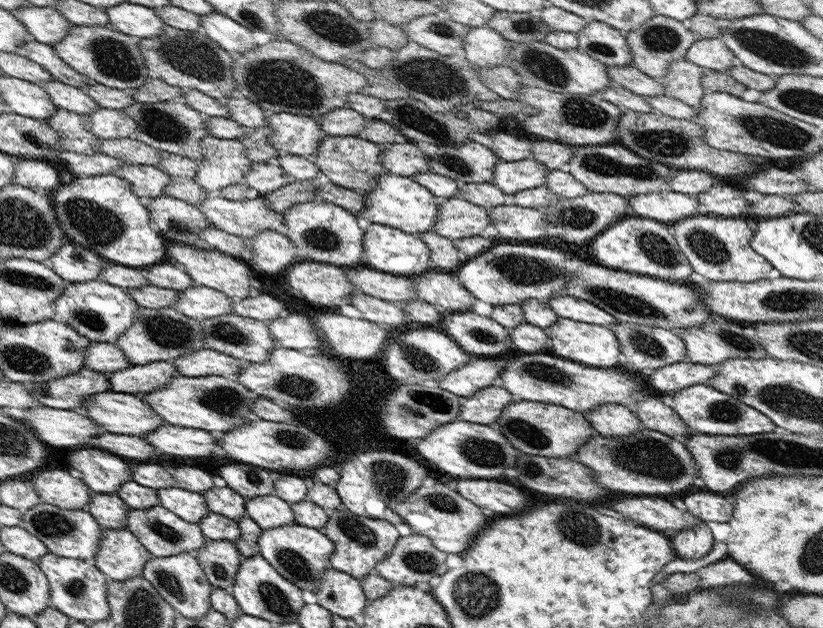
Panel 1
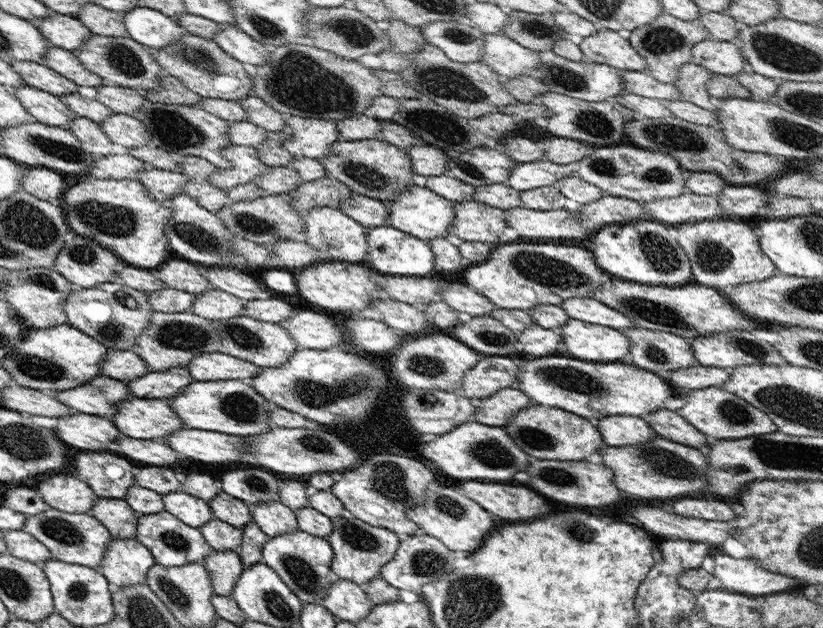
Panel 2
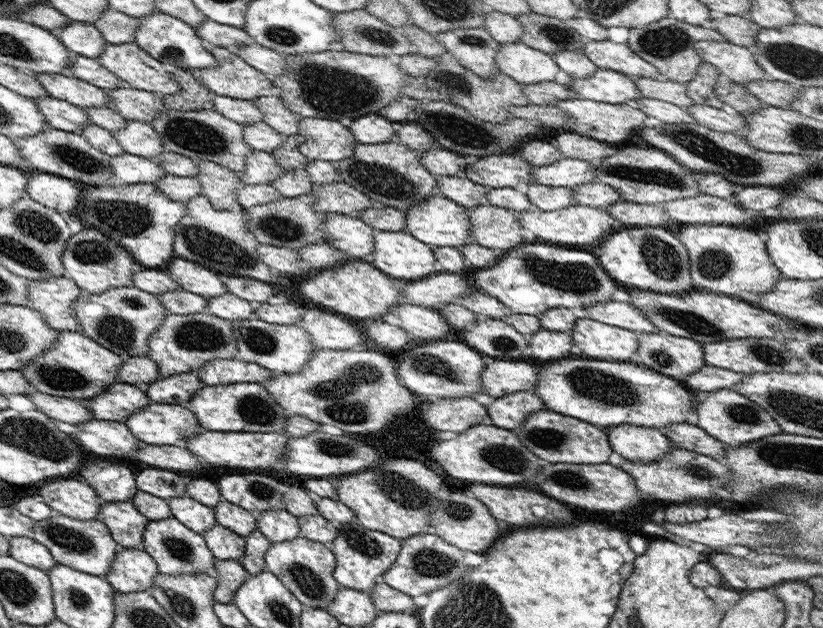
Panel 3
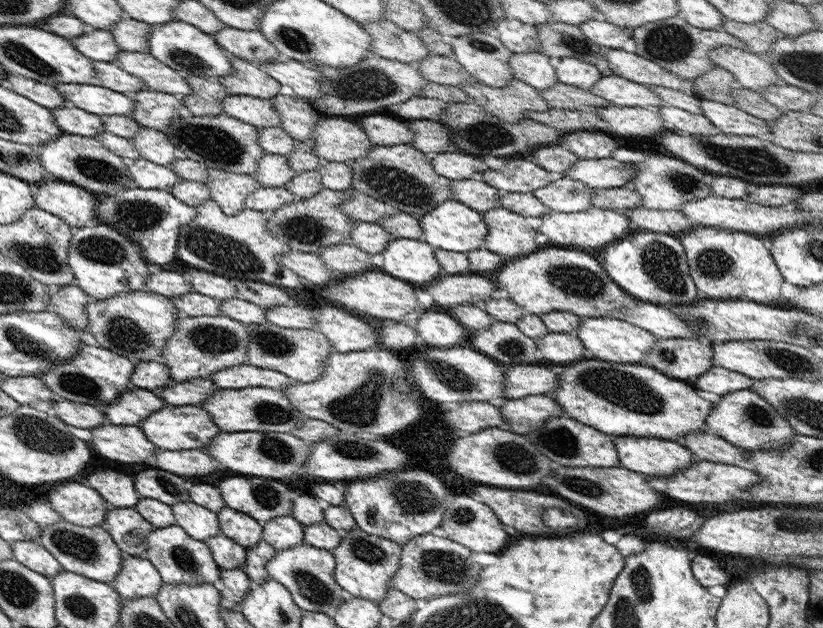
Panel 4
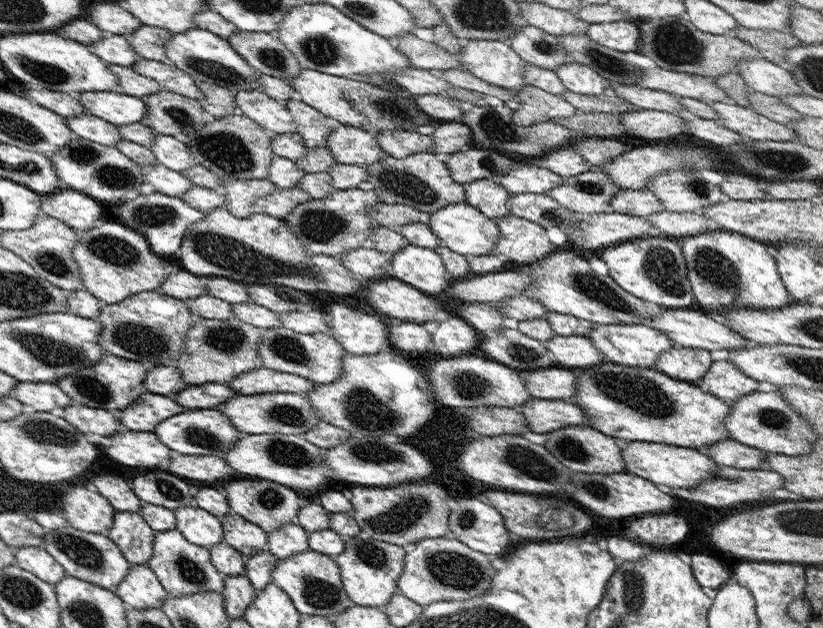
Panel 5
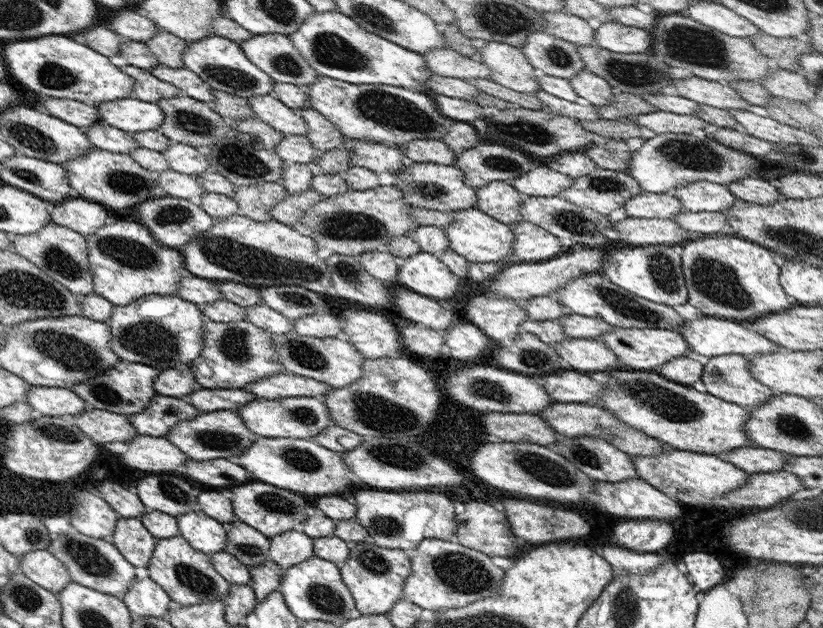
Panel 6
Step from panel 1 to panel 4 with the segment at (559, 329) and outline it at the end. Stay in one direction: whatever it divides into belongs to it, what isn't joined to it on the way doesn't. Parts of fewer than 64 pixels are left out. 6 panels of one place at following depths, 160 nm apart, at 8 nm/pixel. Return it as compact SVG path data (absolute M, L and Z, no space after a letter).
M609 317L580 318L579 326L574 333L591 358L617 364L640 364L657 339L653 333L645 329Z

